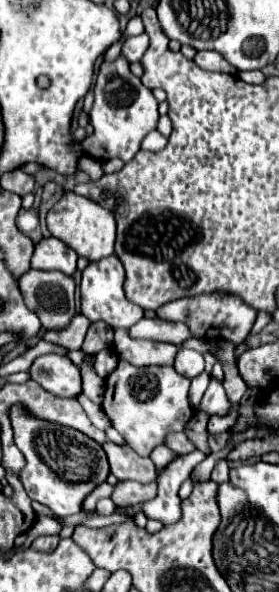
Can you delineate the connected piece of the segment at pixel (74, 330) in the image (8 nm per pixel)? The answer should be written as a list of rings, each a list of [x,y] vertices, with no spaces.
[[[76,315],[70,325],[66,325],[64,329],[52,329],[44,333],[44,341],[60,345],[64,349],[80,349],[82,341],[86,337],[86,331],[90,327],[90,321],[84,315]]]

